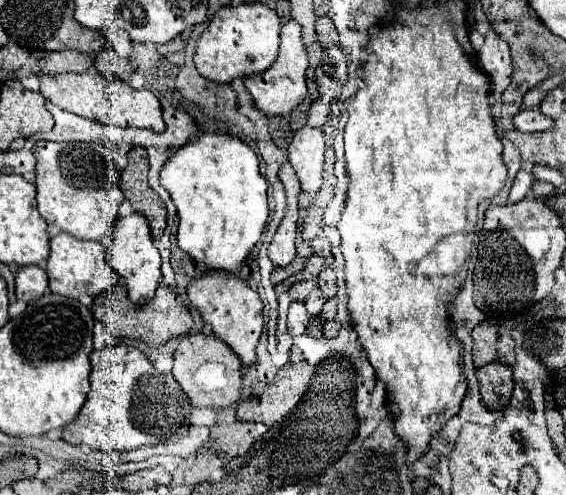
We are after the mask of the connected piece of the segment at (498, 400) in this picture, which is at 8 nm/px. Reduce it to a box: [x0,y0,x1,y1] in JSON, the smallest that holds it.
[476,363,512,411]

